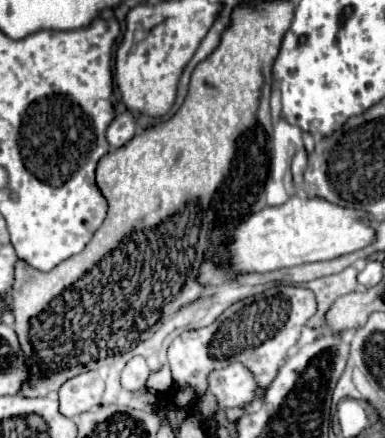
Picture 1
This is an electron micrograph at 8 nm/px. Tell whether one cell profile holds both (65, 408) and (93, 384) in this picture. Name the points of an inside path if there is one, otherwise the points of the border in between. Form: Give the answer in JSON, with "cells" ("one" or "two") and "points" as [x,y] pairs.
{"cells":"one","points":[[79,396]]}

